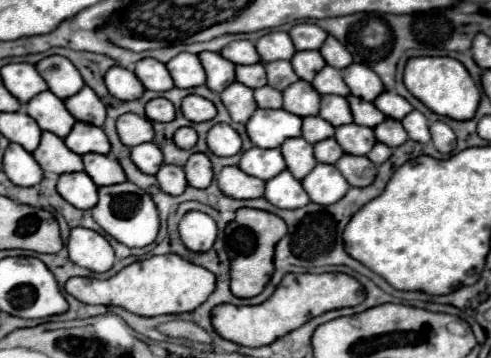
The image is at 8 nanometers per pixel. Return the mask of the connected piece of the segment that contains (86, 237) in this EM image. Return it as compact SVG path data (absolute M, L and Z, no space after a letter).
M85 227L71 229L67 249L69 249L69 259L73 263L95 273L105 273L115 263L113 247L109 245L109 241L103 235Z

